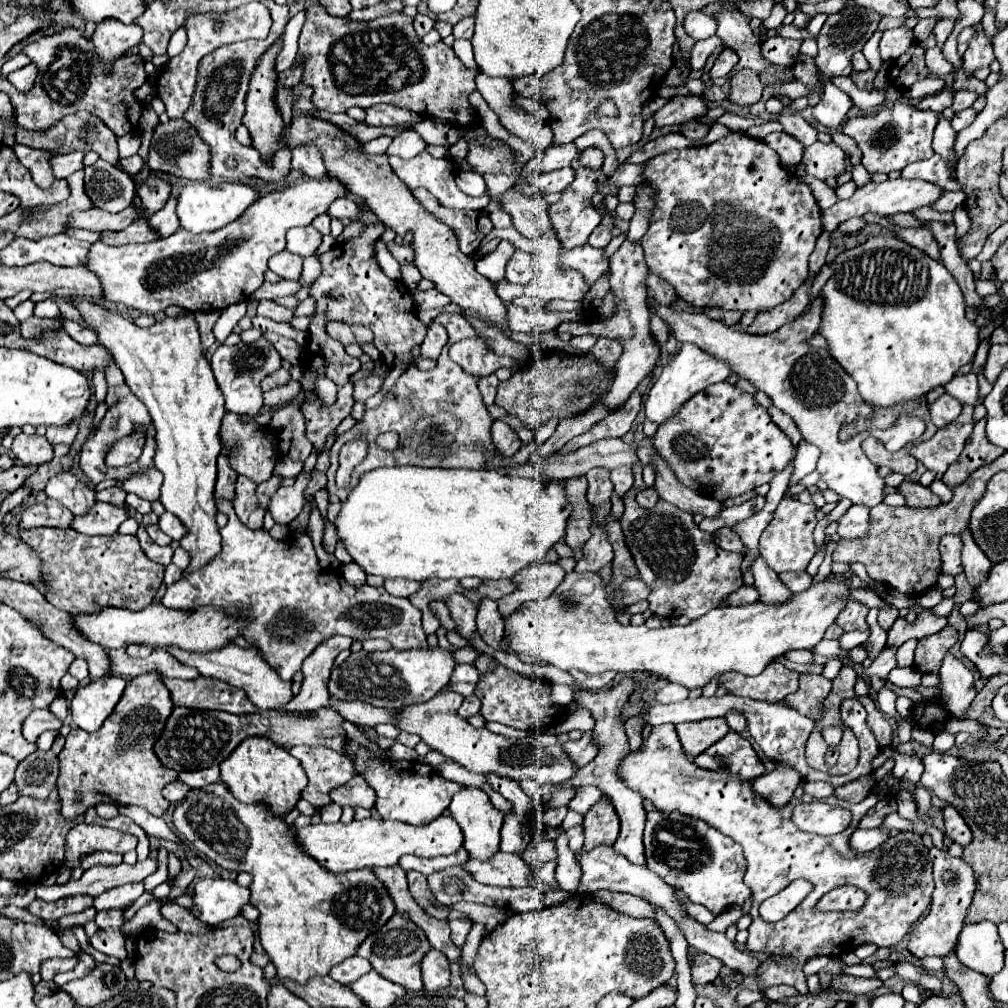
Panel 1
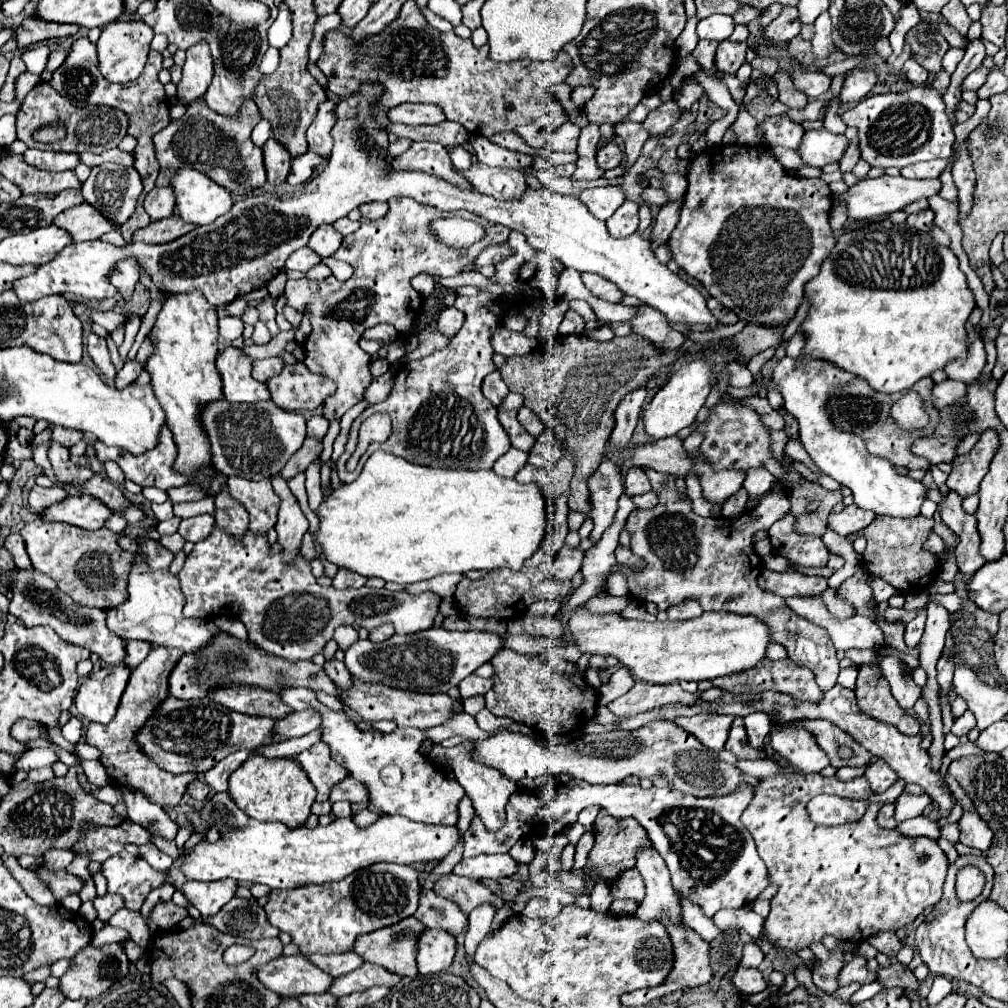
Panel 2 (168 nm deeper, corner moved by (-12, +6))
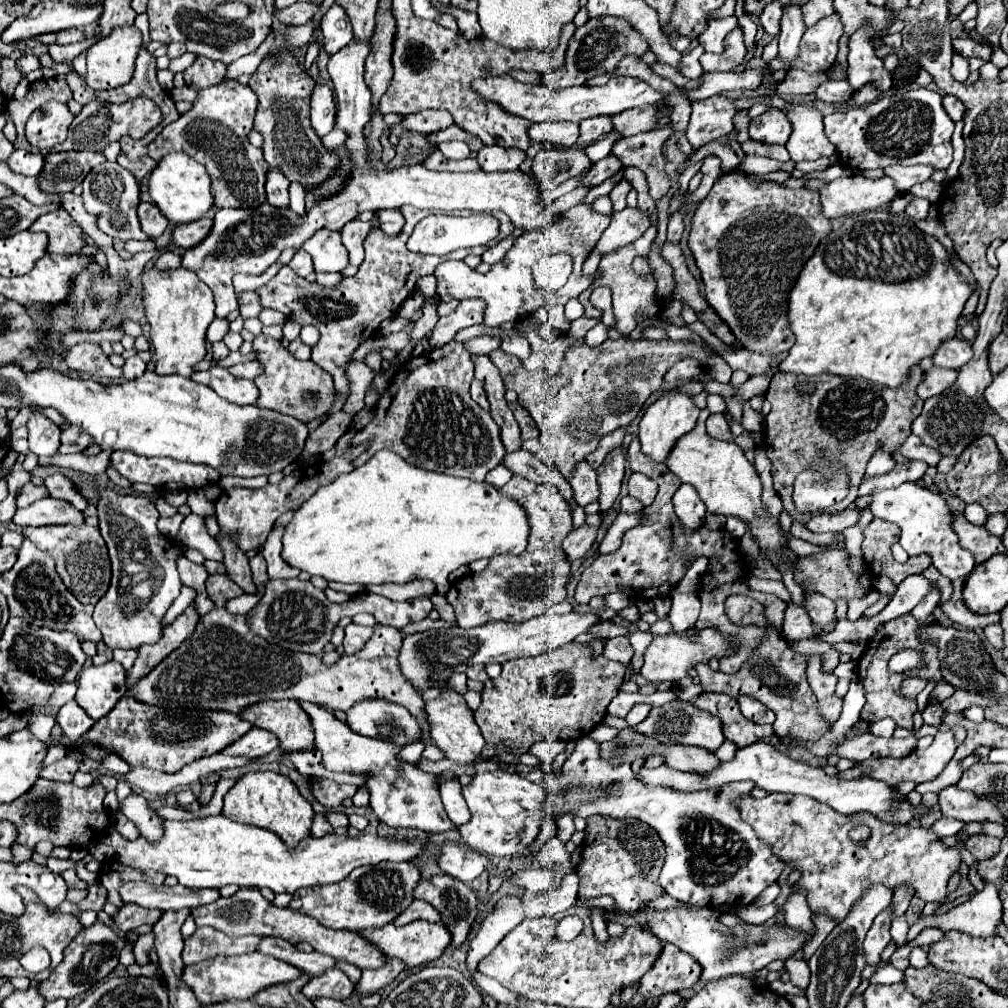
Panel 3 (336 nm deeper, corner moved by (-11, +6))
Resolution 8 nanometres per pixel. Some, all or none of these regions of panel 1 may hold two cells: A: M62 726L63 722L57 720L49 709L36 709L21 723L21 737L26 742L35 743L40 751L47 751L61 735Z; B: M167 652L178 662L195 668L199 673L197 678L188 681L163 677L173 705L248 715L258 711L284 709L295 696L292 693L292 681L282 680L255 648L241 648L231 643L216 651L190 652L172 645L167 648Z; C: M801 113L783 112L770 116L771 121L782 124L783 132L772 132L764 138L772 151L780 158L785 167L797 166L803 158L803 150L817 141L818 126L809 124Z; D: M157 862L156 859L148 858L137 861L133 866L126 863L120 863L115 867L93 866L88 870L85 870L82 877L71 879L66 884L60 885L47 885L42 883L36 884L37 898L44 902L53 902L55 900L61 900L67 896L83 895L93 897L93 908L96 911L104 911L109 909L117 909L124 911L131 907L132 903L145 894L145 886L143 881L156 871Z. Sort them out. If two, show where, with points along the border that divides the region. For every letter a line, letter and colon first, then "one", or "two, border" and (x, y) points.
A: two, border (59, 731), (57, 729), (47, 729), (35, 742)
B: two, border (199, 676), (221, 679), (232, 686), (238, 687), (258, 710)
C: two, border (783, 131), (793, 135), (805, 146)
D: two, border (142, 882), (128, 882), (116, 885), (93, 897)

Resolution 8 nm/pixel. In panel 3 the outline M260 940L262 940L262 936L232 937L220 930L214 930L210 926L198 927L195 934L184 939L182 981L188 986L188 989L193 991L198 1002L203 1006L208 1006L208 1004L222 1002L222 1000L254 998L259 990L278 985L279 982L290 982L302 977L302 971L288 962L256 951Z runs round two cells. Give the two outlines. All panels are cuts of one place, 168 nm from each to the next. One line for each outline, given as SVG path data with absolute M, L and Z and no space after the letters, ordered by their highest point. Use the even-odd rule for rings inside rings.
M210 926L198 927L195 934L184 939L183 963L191 965L219 955L235 956L256 952L260 940L262 936L232 937Z
M259 951L235 956L219 955L202 962L183 965L182 981L203 1006L229 999L254 998L259 990L302 977L302 971Z

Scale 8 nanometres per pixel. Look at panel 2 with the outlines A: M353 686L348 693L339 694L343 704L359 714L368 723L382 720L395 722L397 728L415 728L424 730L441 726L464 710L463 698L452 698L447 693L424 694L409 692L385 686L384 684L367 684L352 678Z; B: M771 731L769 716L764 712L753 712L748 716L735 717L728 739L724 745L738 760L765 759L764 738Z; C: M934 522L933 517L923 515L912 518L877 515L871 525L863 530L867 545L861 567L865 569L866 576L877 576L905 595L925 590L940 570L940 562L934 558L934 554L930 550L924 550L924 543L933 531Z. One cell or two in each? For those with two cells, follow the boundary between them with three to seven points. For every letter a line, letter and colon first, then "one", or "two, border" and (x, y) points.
A: one
B: two, border (743, 717), (743, 724), (749, 743), (763, 750)
C: one

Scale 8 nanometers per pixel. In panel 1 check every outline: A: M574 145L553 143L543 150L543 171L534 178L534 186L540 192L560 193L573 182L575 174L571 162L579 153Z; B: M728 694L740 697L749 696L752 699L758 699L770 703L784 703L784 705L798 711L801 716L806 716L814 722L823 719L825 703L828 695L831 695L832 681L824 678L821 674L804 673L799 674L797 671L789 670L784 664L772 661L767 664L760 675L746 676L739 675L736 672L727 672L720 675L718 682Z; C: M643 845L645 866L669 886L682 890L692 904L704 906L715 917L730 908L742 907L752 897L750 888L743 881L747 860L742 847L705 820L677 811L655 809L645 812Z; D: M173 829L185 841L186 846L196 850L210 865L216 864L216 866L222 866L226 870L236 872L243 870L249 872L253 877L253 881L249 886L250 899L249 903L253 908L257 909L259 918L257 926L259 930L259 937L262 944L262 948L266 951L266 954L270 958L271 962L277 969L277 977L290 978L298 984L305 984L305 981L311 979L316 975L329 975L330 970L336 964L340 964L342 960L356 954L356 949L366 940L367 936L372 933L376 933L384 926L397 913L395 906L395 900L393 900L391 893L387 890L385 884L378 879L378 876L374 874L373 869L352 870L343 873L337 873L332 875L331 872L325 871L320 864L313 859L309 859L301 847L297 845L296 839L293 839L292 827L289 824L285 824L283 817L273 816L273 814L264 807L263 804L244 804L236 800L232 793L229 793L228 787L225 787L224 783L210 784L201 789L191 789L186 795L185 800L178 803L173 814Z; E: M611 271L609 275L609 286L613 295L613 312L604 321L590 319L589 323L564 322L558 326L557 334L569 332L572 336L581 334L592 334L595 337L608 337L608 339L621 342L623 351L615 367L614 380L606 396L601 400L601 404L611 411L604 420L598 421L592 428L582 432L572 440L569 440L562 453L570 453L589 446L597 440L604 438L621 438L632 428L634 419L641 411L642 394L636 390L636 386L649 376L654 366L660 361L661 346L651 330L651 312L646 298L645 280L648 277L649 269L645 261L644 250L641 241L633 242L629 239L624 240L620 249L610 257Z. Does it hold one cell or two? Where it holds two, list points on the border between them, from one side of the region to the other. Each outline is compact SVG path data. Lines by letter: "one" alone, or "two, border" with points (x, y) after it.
A: two, border (570, 166), (567, 165), (548, 172), (543, 171)
B: two, border (801, 674), (798, 678), (798, 688), (782, 702)
C: one
D: one
E: two, border (635, 389), (622, 407), (611, 411)

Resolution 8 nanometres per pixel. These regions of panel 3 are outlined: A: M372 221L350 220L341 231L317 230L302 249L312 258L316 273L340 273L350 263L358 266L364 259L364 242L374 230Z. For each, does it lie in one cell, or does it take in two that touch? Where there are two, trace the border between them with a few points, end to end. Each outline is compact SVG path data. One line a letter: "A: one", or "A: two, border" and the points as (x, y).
A: two, border (340, 231), (341, 240), (347, 250), (350, 262)

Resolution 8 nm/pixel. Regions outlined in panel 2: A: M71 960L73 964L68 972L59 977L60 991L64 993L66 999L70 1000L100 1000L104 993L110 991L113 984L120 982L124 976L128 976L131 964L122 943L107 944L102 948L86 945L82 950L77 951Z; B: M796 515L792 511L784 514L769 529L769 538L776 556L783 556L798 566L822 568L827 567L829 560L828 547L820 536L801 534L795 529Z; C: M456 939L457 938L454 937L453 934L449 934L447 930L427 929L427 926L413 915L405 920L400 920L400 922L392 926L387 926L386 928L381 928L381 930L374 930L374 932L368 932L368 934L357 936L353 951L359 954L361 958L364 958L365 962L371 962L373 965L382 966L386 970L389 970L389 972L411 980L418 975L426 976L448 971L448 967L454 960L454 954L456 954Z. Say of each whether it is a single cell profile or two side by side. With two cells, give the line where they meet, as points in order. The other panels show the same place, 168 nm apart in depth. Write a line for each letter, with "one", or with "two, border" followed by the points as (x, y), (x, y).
A: one
B: one
C: two, border (426, 928), (419, 936), (416, 947), (415, 961), (419, 974)

